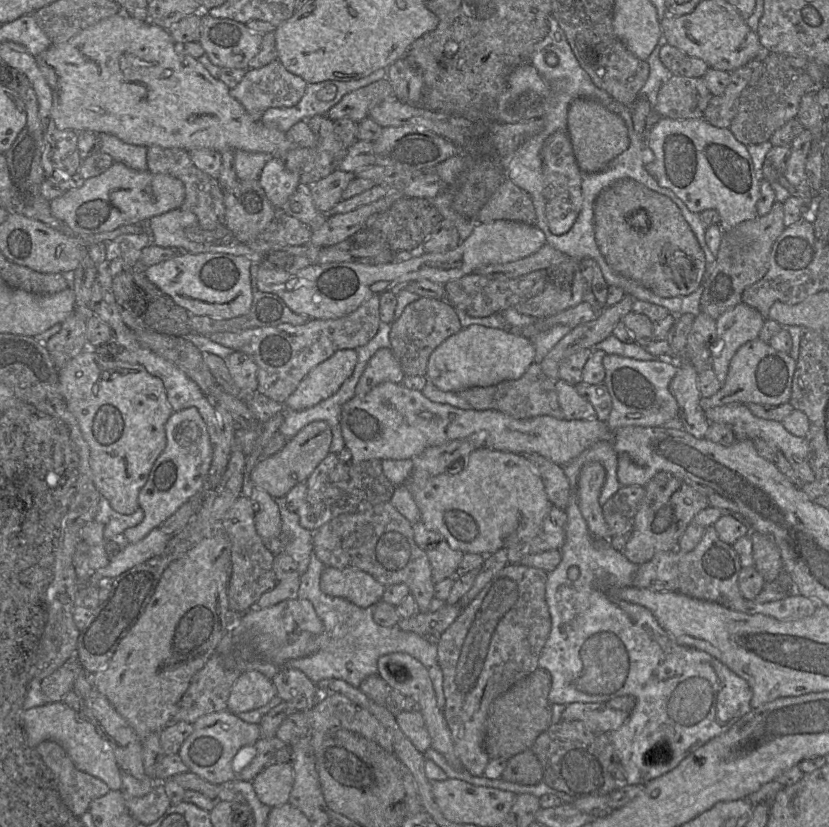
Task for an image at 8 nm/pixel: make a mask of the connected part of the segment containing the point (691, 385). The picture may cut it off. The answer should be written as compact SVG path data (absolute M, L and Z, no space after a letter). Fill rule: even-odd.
M685 358L678 363L678 370L671 380L669 390L675 397L683 429L697 439L705 438L710 422L700 405L698 372Z

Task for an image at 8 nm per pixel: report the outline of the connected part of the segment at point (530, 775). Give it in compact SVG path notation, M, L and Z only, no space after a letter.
M528 749L508 759L501 778L521 785L536 785L543 780L543 770L537 756Z

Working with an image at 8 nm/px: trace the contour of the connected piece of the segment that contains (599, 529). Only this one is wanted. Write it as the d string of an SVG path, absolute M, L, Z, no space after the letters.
M599 462L584 465L578 478L577 498L590 533L597 539L610 540L609 528L600 504L605 478L605 468Z

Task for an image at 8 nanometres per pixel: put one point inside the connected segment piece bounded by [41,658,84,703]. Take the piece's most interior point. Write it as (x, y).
(55, 687)

